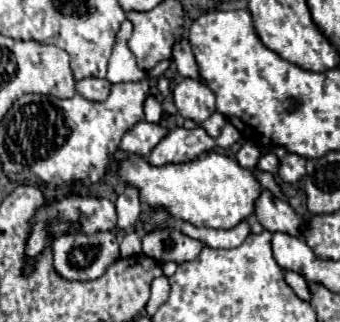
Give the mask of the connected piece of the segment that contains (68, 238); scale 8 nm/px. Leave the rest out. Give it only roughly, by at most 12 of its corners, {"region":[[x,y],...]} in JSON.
{"region":[[113,231],[61,235],[53,265],[89,281],[119,259]]}

